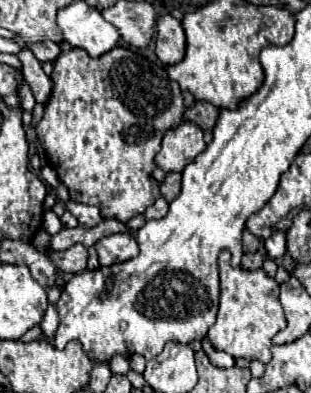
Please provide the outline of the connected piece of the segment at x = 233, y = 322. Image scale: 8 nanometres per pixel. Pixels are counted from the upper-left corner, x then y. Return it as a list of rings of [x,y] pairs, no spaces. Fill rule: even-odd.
[[[221,251],[219,255],[219,275],[221,275],[221,305],[217,321],[209,329],[207,339],[215,349],[221,349],[235,359],[243,357],[249,361],[257,359],[261,363],[269,363],[271,339],[287,325],[283,307],[279,303],[277,281],[265,275],[263,269],[257,271],[245,271],[241,267],[233,269],[229,265],[229,251]]]

